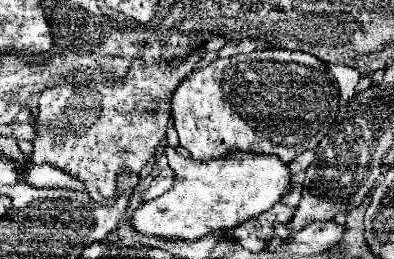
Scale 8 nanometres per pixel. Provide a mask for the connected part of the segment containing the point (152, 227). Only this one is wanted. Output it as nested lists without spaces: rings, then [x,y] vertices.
[[[171,145],[165,147],[165,155],[169,159],[171,169],[175,171],[175,185],[165,195],[153,201],[147,201],[141,209],[137,209],[131,221],[135,229],[147,235],[195,241],[211,231],[233,229],[245,219],[257,217],[261,211],[269,211],[269,207],[279,203],[293,189],[289,163],[281,163],[277,155],[241,155],[239,151],[233,151],[233,155],[225,155],[225,159],[209,159],[209,161],[197,163],[193,159],[179,157]]]

